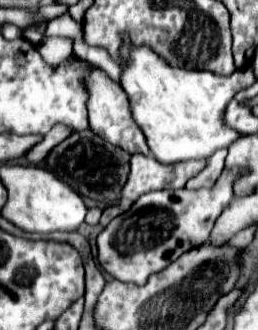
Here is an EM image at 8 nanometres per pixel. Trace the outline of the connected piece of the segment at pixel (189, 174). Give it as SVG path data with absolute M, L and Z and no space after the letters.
M133 154L131 158L131 174L123 188L123 196L129 200L137 200L139 196L151 192L151 190L163 190L163 188L183 188L185 182L197 175L207 166L206 159L177 164L161 164L153 156L145 154Z

